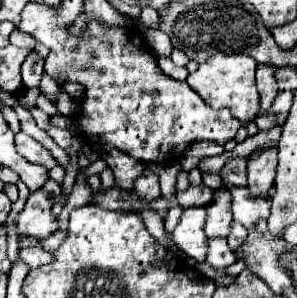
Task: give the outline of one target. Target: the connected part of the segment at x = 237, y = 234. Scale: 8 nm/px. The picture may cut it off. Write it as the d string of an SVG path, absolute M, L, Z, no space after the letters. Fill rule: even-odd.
M233 223L233 231L231 231L231 235L227 237L229 247L231 247L233 251L241 249L241 247L243 247L243 243L245 243L245 239L247 239L247 235L249 235L249 231L247 231L241 223Z

